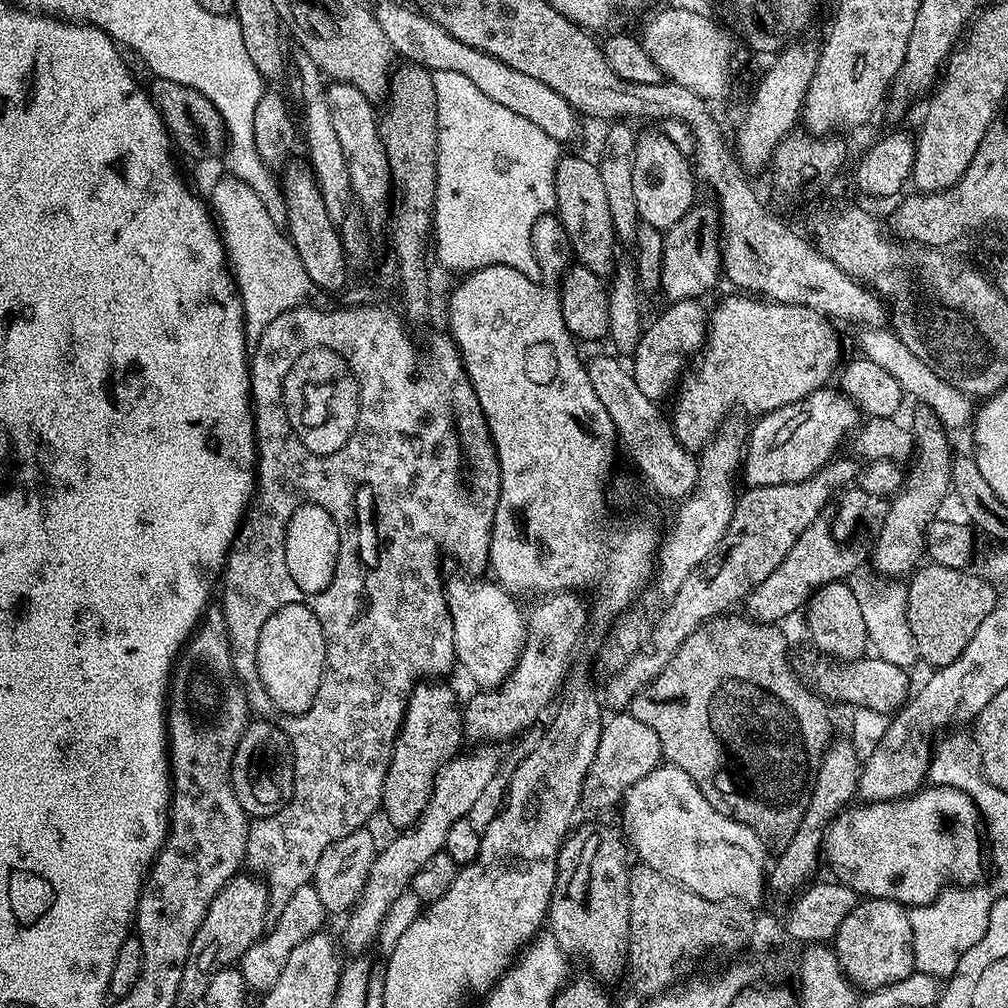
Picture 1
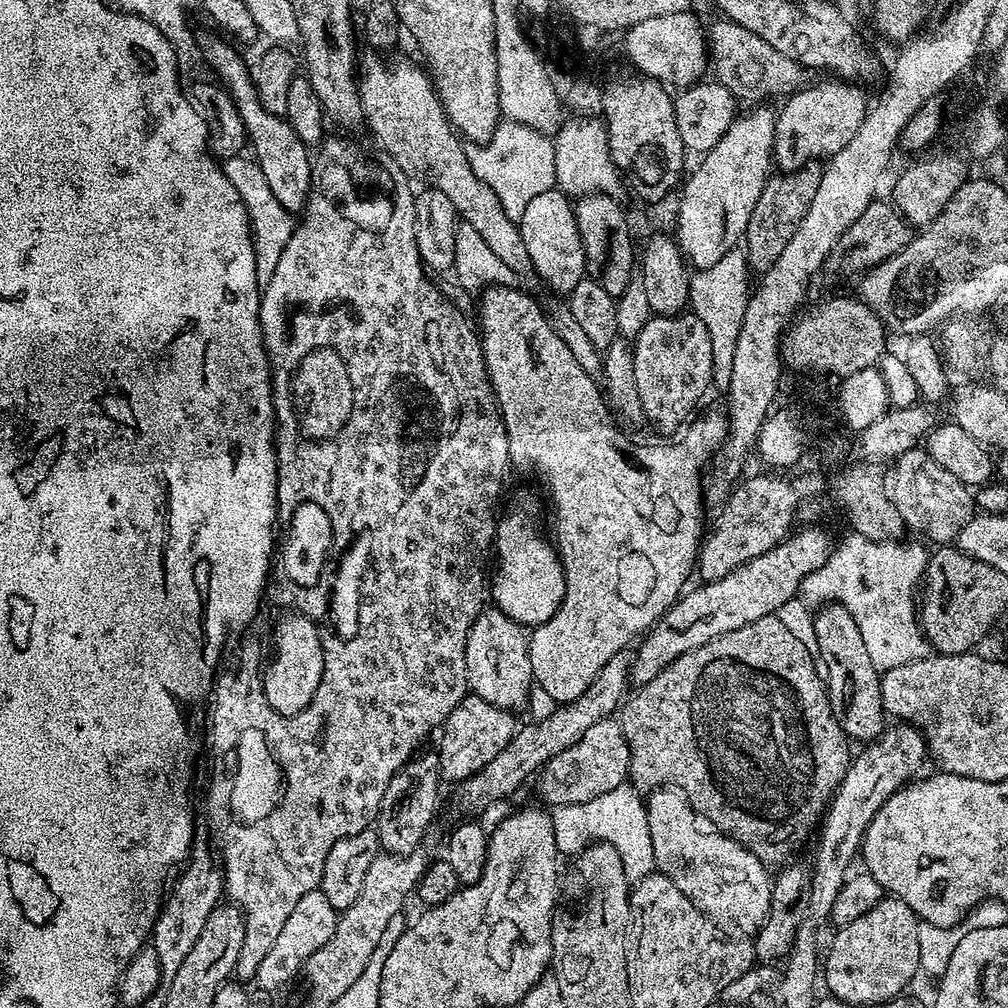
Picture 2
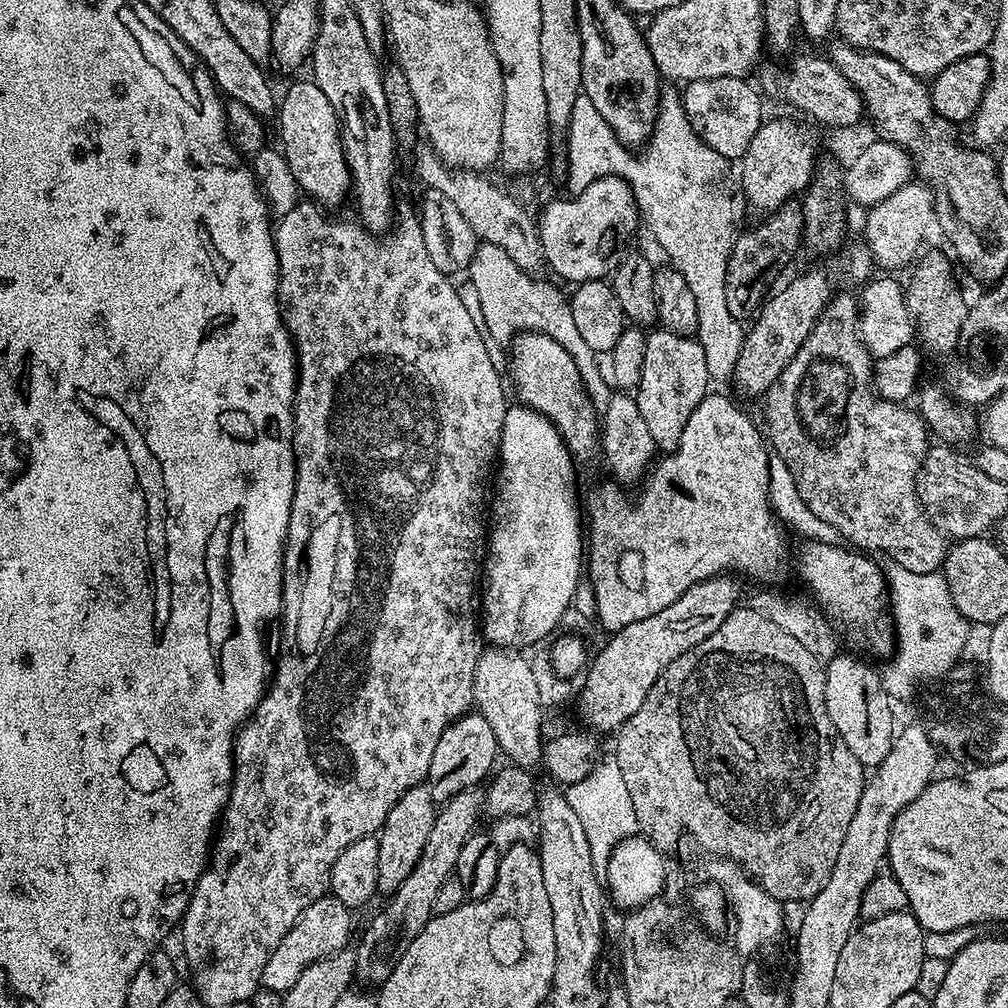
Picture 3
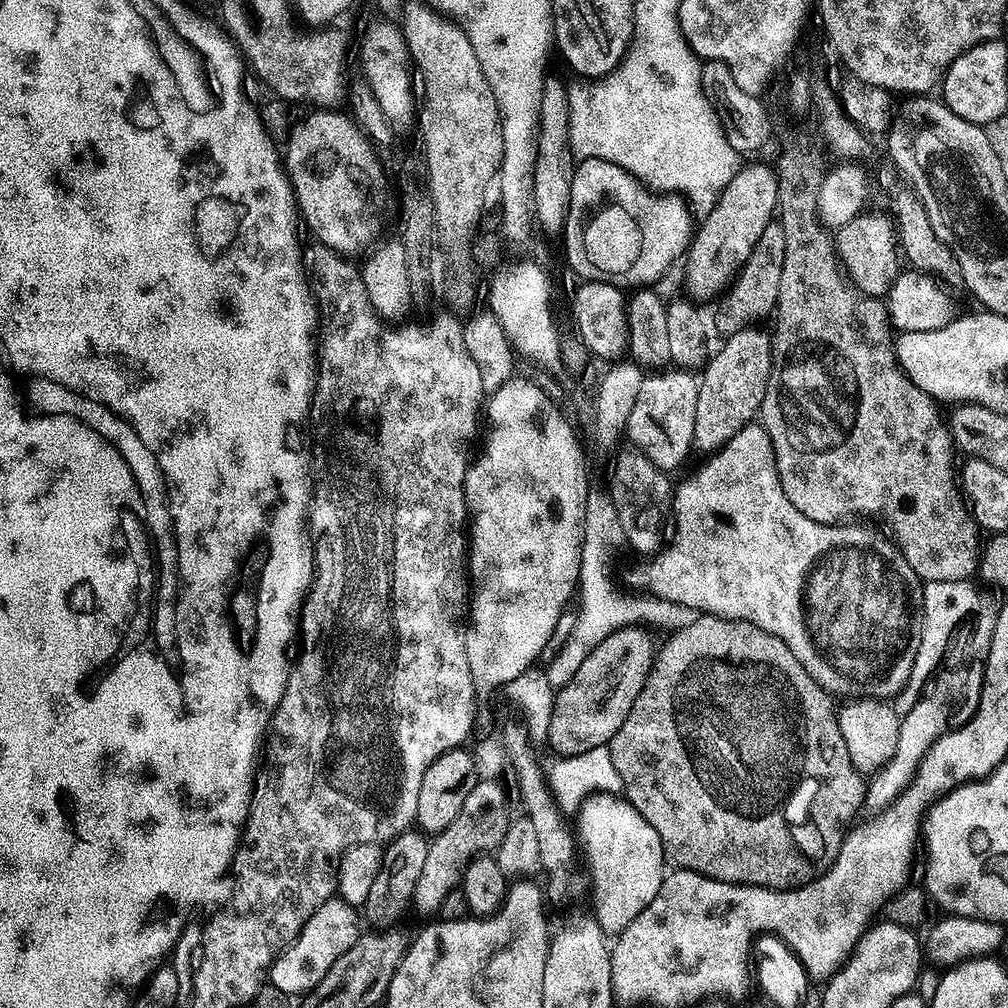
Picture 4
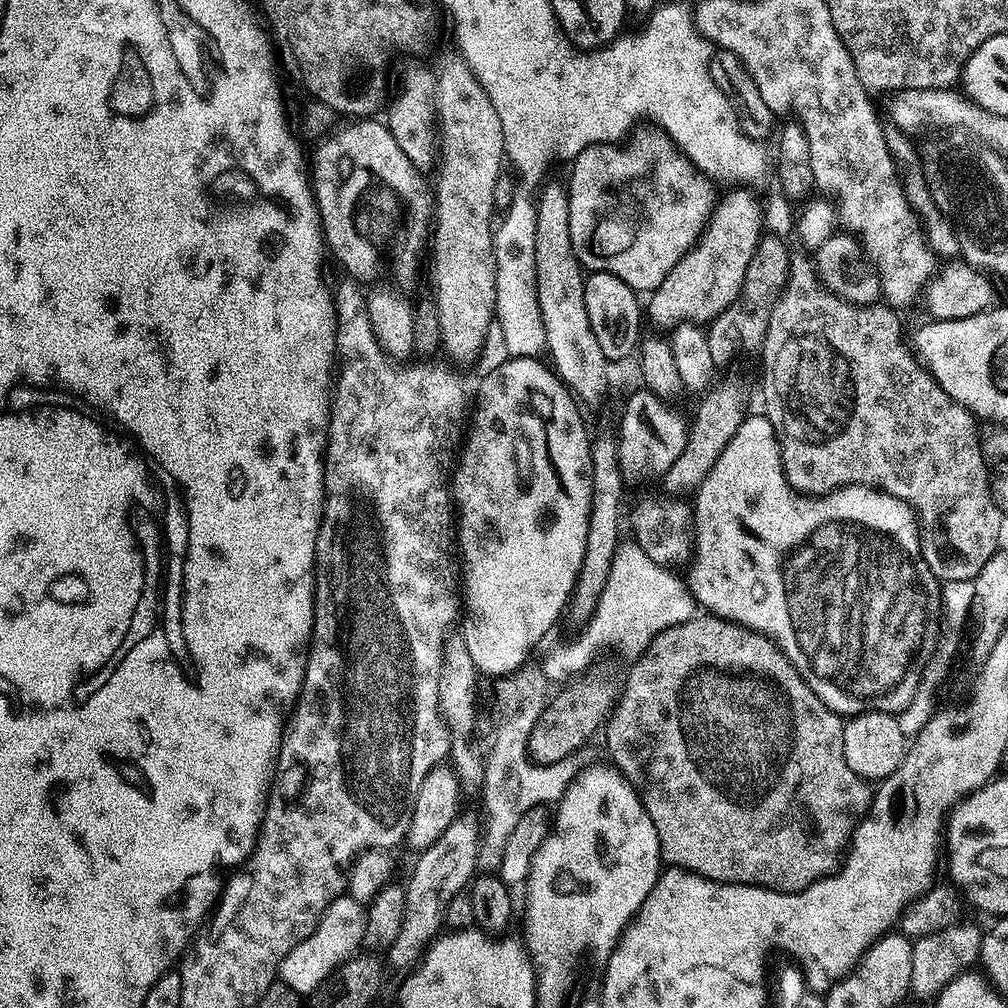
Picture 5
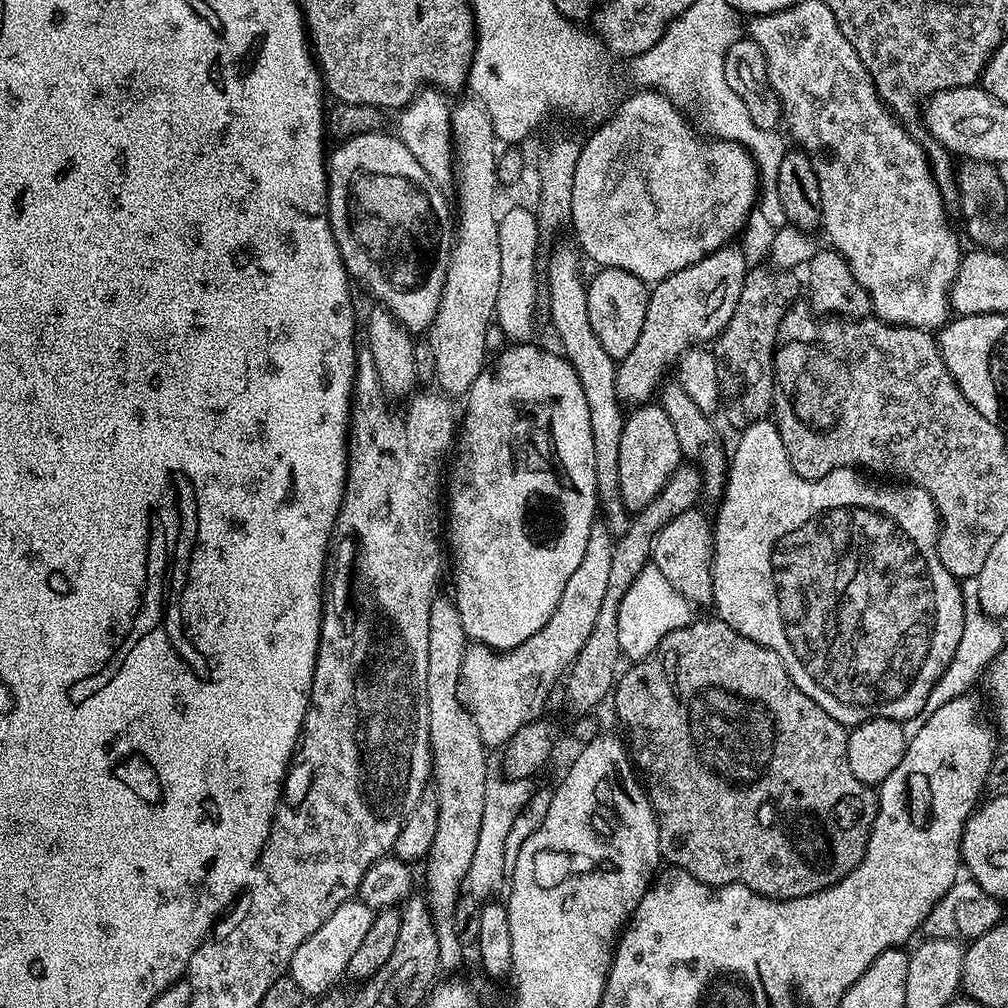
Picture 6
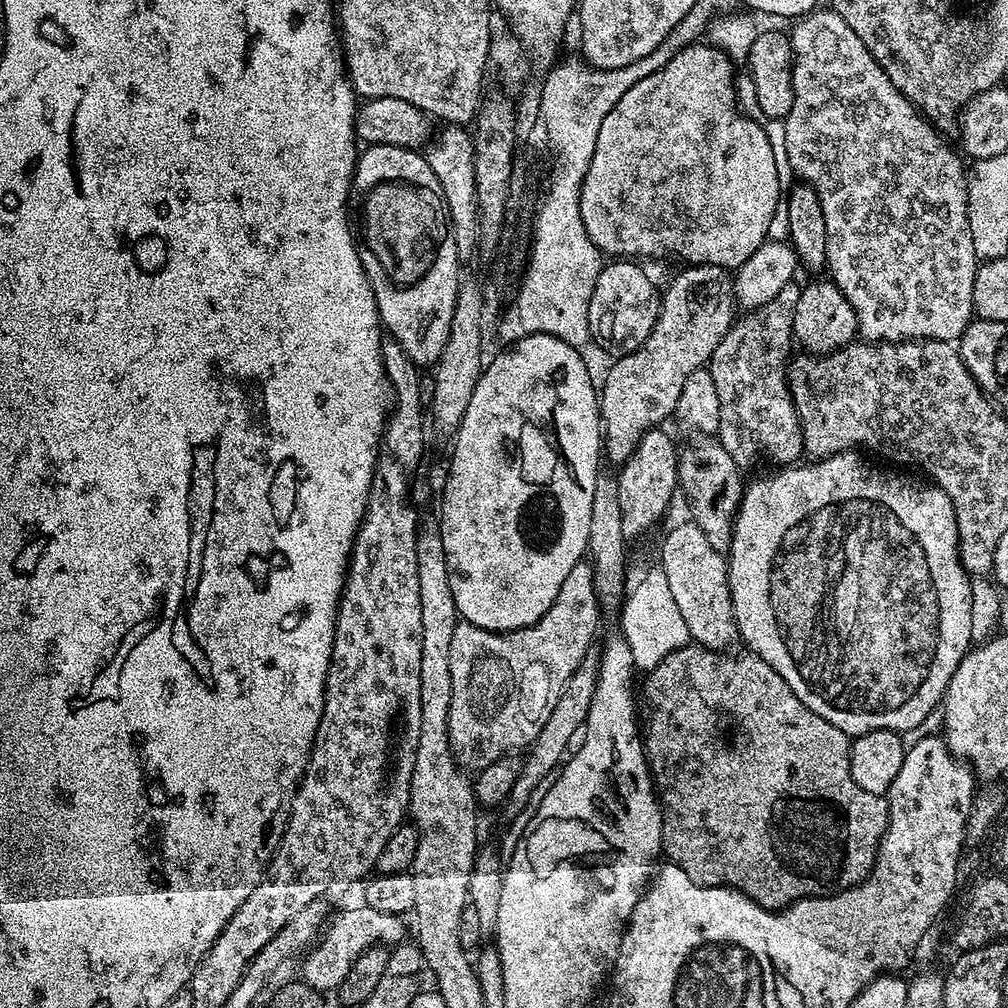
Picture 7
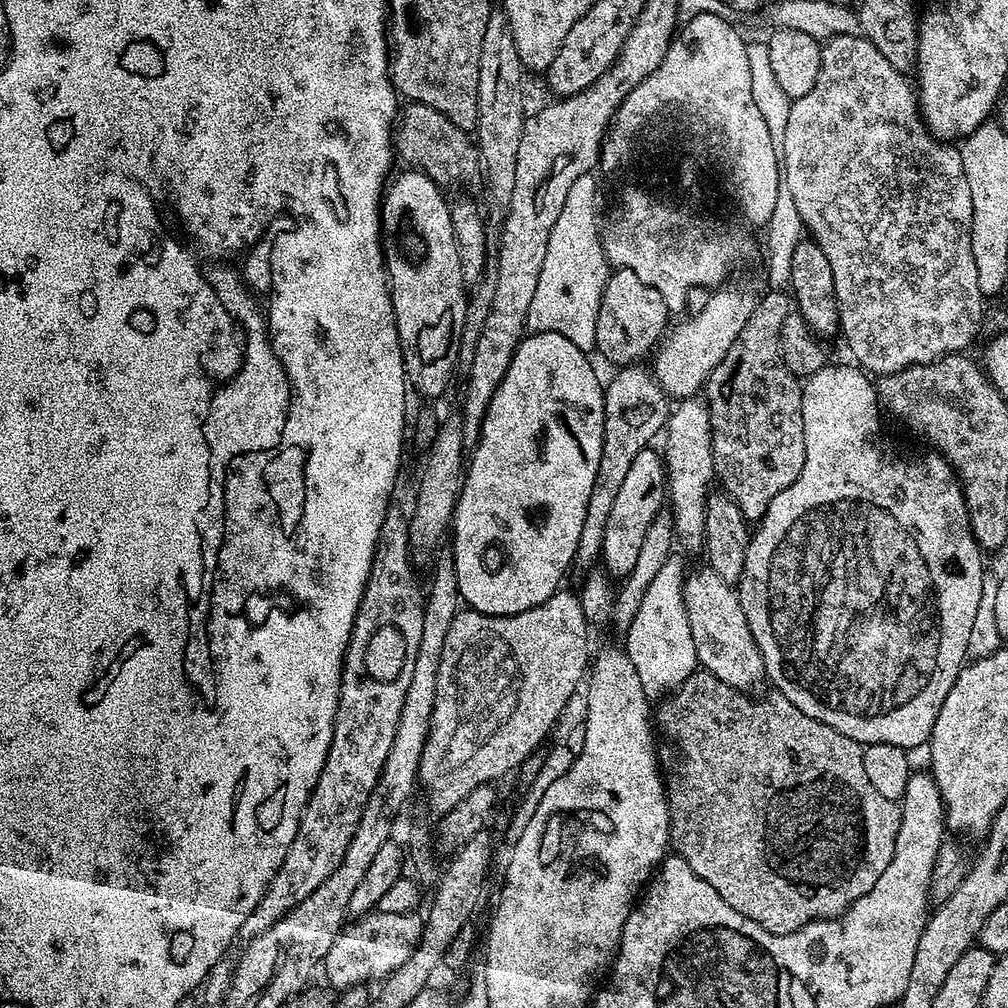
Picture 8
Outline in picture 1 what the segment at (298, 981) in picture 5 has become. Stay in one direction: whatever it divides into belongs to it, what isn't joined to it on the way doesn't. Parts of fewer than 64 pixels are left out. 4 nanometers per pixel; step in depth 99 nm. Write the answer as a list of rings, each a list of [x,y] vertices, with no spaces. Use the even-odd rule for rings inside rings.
[[[311,884],[302,886],[302,890],[297,890],[290,897],[290,902],[286,902],[279,916],[275,917],[273,924],[276,925],[273,928],[271,925],[260,939],[254,941],[246,950],[246,954],[242,954],[242,958],[238,961],[240,973],[248,989],[256,994],[271,990],[274,982],[278,982],[278,974],[282,974],[286,962],[290,962],[290,953],[301,942],[306,942],[306,938],[321,931],[325,927],[324,919],[326,919],[326,913],[318,898],[318,890]]]

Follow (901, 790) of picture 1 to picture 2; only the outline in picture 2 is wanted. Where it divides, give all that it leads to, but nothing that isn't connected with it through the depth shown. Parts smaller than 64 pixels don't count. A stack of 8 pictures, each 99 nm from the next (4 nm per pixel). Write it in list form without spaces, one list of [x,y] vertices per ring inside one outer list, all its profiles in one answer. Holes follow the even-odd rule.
[[[900,722],[898,726],[887,727],[877,740],[867,743],[857,757],[851,759],[847,774],[837,788],[831,805],[825,813],[818,832],[818,850],[812,861],[810,902],[836,899],[839,888],[851,871],[852,860],[859,855],[863,845],[865,830],[874,814],[890,799],[898,789],[905,787],[919,773],[928,751],[924,735],[915,725]]]

